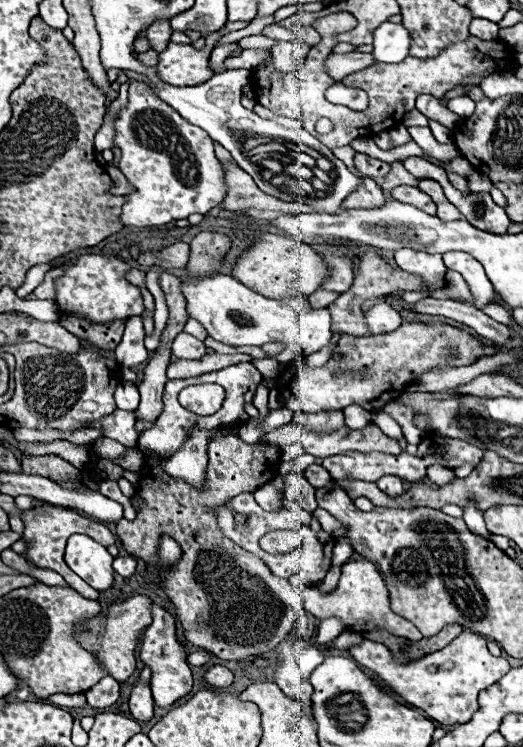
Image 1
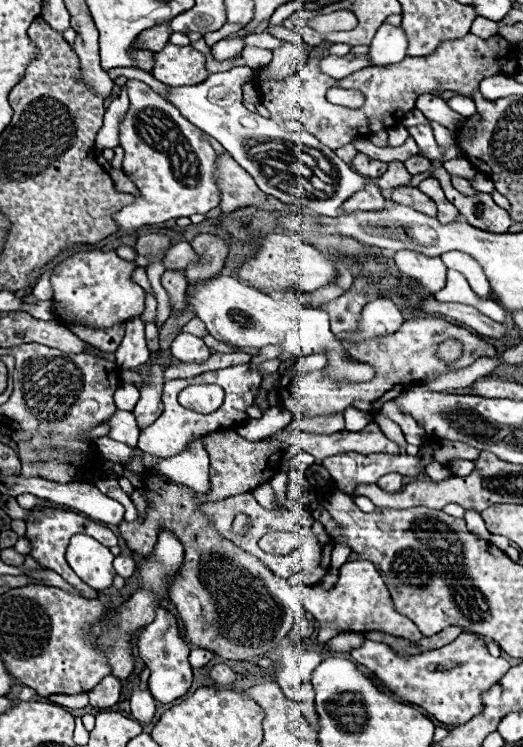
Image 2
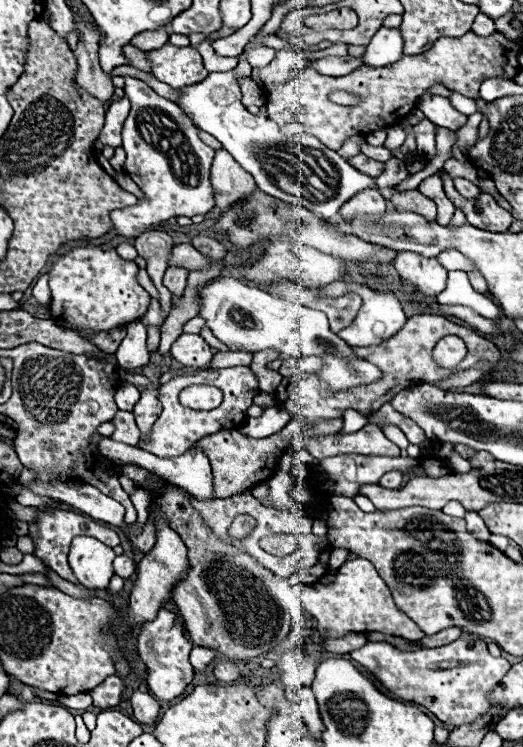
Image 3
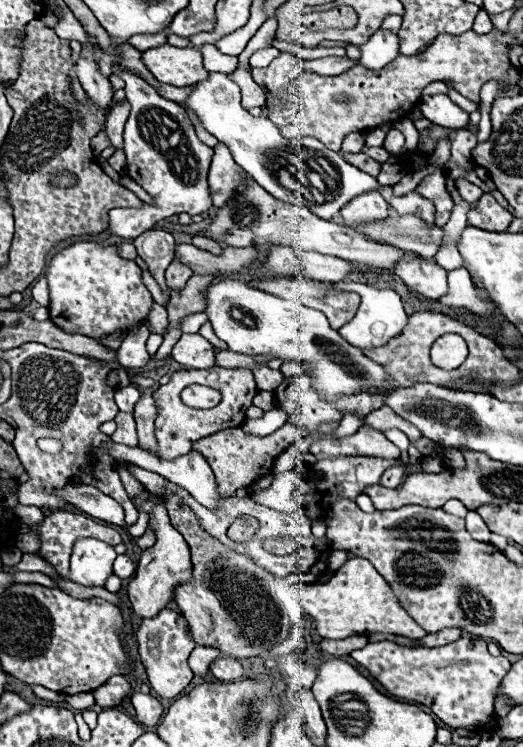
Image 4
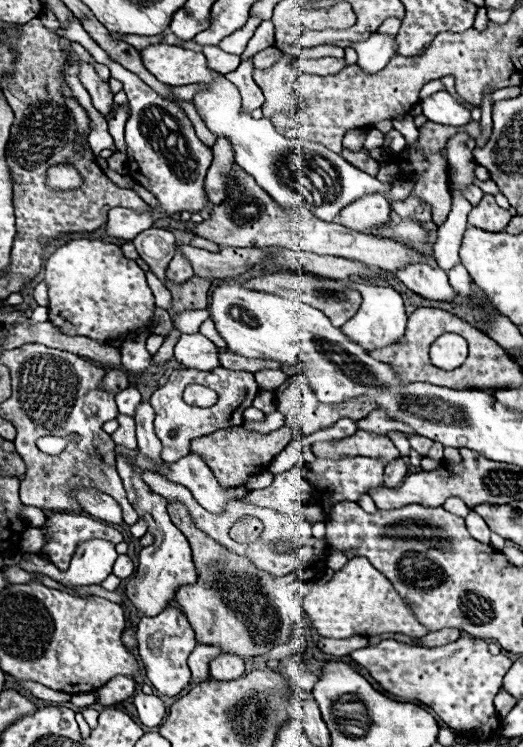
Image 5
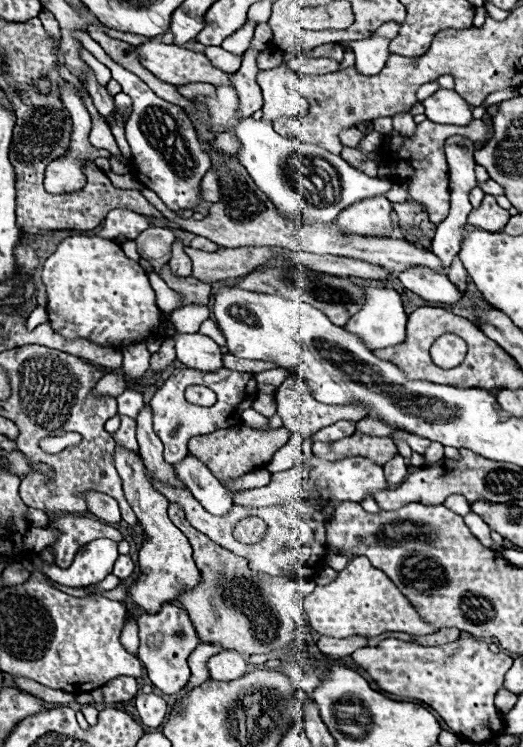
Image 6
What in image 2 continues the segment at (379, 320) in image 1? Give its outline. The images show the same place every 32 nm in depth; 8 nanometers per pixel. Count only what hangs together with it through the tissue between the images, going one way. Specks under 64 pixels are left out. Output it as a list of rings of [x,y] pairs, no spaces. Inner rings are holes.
[[[388,294],[378,296],[368,300],[368,304],[362,310],[362,320],[360,320],[360,332],[340,332],[336,334],[337,339],[368,340],[376,336],[388,336],[396,332],[404,324],[402,312],[398,306],[390,300]]]

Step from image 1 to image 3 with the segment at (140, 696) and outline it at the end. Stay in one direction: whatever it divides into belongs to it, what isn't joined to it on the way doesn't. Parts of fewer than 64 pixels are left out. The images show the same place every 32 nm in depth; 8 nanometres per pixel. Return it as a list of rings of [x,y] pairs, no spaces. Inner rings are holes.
[[[136,690],[132,694],[132,698],[130,698],[130,704],[132,704],[132,710],[134,710],[134,718],[140,724],[154,724],[156,722],[160,704],[158,704],[158,700],[150,692]]]

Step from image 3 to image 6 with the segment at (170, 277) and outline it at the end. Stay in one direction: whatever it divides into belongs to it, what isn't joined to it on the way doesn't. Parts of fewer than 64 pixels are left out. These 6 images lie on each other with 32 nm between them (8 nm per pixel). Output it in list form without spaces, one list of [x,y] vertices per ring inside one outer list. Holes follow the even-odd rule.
[[[174,242],[172,246],[172,258],[170,258],[170,272],[178,278],[188,278],[192,274],[192,262],[190,258],[184,254],[184,246],[182,242]]]

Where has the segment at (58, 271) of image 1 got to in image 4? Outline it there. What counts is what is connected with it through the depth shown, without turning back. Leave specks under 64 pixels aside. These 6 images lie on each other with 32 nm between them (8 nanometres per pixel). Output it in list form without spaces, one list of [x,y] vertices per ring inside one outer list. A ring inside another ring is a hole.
[[[42,276],[32,289],[33,298],[44,307],[49,306],[49,288],[46,277]]]

